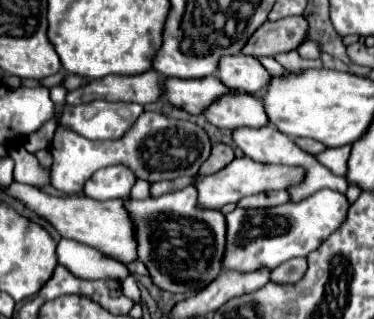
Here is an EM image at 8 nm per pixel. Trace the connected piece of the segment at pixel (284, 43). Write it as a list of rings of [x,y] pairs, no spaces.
[[[302,16],[282,18],[276,22],[266,20],[252,35],[252,40],[248,40],[242,52],[256,58],[274,57],[282,52],[296,50],[304,42],[306,32],[308,32],[308,22]]]

